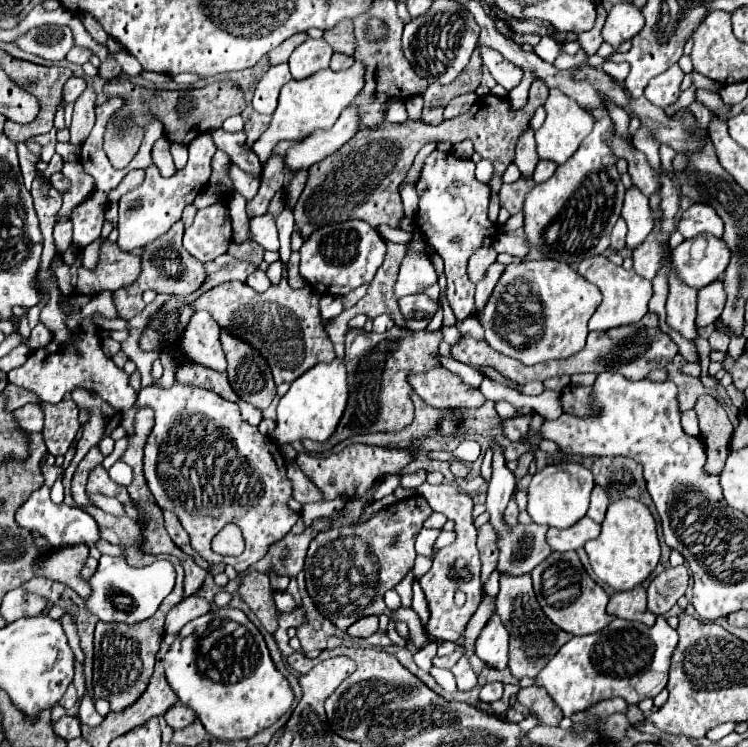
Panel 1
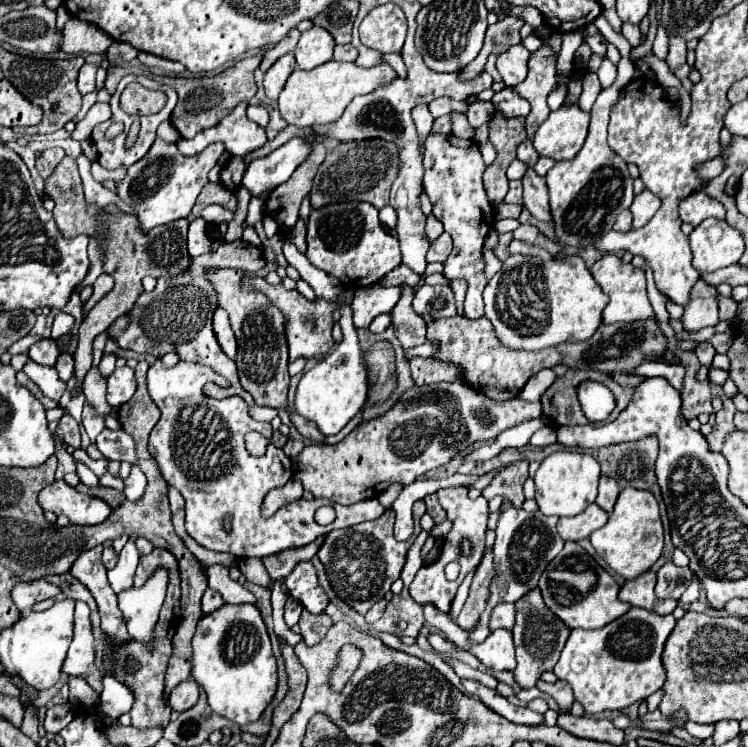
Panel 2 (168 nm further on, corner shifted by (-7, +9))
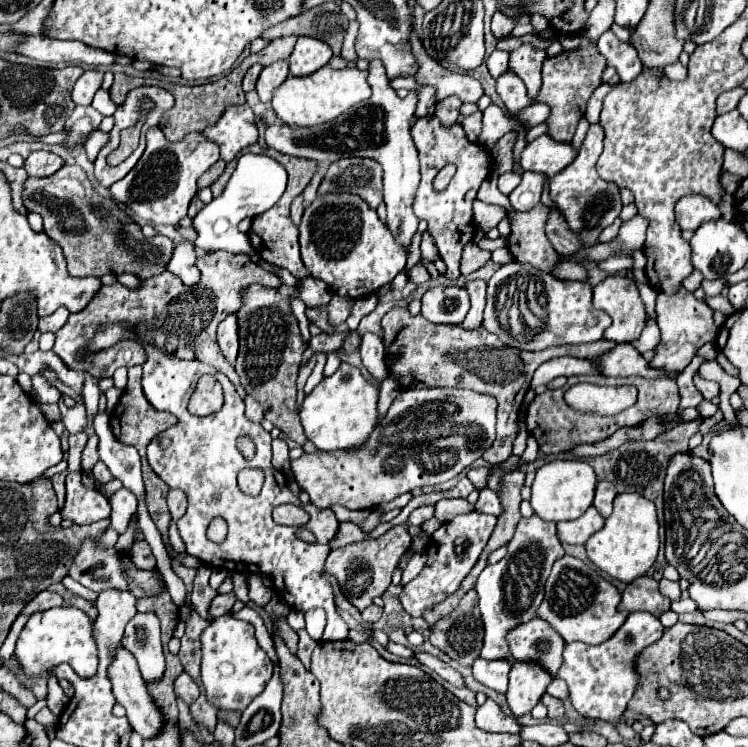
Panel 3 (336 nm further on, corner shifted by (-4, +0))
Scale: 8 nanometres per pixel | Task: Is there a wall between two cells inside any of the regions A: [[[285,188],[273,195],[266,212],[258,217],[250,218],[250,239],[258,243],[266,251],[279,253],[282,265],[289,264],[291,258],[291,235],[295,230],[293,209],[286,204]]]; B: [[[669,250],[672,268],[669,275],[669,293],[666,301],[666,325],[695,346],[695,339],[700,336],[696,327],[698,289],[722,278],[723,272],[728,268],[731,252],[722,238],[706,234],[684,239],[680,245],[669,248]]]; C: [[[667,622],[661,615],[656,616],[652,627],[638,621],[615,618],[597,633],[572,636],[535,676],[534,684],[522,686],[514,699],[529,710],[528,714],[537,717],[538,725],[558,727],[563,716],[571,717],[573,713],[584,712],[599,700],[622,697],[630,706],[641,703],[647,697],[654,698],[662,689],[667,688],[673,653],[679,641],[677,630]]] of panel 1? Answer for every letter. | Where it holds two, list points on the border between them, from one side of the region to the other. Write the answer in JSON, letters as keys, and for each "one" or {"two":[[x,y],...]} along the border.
{"A":{"two":[[286,204],[276,217],[274,223],[279,242],[278,250]]},"B":{"two":[[673,267],[675,274],[683,282],[697,290]]},"C":{"two":[[534,684],[544,688],[564,715]]}}

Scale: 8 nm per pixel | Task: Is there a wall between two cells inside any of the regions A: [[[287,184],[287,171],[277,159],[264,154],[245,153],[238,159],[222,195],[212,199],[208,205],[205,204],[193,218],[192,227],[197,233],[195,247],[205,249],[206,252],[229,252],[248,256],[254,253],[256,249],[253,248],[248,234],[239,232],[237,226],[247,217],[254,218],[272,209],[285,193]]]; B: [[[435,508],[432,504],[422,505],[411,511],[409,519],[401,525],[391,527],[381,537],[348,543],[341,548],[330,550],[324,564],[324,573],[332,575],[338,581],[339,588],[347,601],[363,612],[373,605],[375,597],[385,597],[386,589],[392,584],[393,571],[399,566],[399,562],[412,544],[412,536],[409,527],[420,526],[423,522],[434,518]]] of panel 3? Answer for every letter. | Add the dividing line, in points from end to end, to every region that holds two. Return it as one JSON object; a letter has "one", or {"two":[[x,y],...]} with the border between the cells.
{"A":"one","B":"one"}

